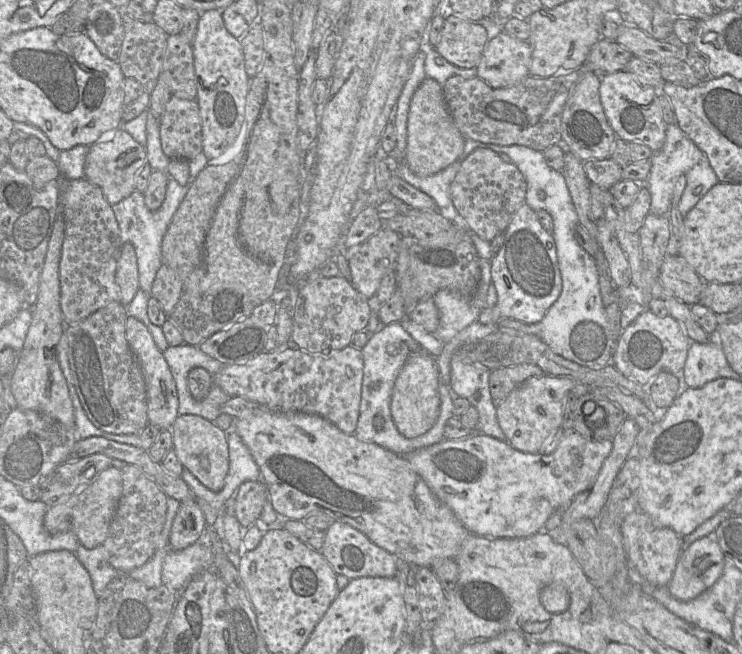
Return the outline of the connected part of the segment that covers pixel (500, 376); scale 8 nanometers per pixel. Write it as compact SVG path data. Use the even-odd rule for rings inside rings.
M528 363L492 370L489 376L489 389L493 404L497 407L517 386L533 376L543 374L539 366Z

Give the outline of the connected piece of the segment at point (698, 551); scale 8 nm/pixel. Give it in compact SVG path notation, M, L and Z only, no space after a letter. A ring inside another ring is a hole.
M713 536L697 539L684 548L667 585L679 600L692 600L711 587L722 575L726 554Z

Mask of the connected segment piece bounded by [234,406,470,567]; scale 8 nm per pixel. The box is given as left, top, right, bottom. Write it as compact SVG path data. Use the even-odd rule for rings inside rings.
M254 406L252 409L243 410L240 416L234 419L234 429L259 467L263 483L265 483L268 490L268 500L277 515L281 515L285 519L304 520L311 513L324 512L333 521L349 524L362 532L373 544L399 559L415 563L419 567L430 567L437 558L455 558L463 541L470 534L453 511L432 492L428 484L415 471L406 457L375 443L360 441L354 434L344 433L322 416L305 412L281 413L269 410L266 407Z

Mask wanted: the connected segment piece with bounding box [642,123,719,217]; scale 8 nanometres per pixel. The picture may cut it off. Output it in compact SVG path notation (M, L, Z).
M676 123L667 125L663 147L658 152L654 152L651 157L650 174L645 183L642 184L648 188L651 195L650 213L668 217L675 185L681 175L686 177L686 187L679 201L679 210L685 217L719 180L706 154L688 138Z

